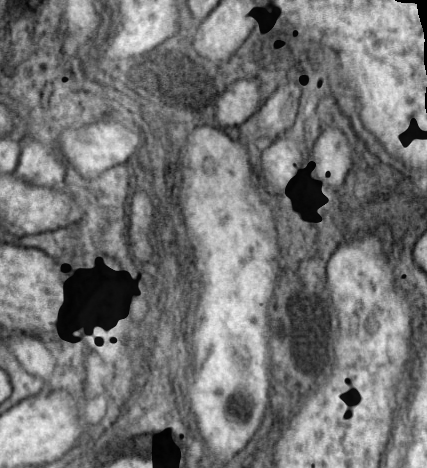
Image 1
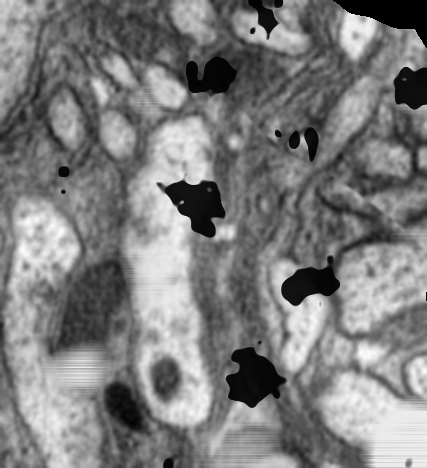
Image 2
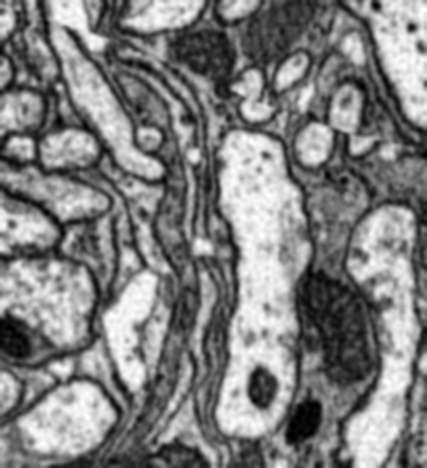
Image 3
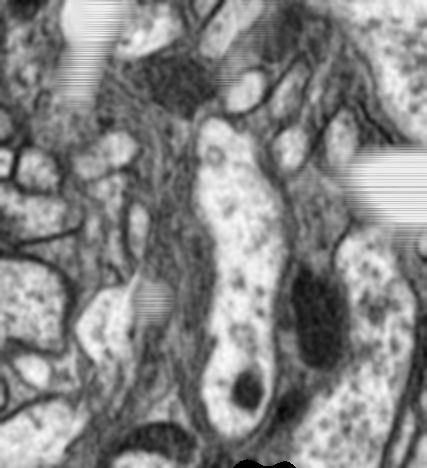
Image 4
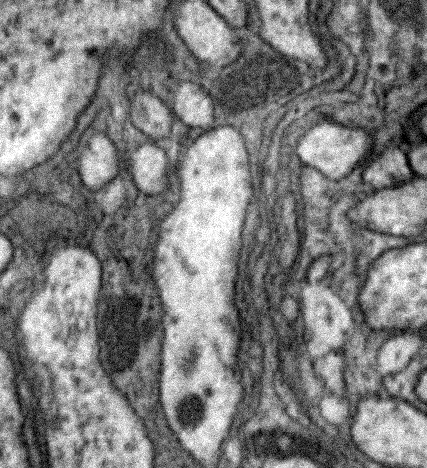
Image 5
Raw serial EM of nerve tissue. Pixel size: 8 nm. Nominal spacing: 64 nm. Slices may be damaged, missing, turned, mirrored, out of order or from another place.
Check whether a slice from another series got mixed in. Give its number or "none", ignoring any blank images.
none

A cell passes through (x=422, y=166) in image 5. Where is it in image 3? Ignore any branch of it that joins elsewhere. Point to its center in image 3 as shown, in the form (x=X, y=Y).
(x=19, y=149)

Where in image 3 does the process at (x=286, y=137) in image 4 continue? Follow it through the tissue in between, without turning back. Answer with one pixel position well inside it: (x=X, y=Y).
(x=314, y=145)

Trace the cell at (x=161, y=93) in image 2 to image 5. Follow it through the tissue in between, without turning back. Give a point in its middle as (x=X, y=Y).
(x=193, y=107)

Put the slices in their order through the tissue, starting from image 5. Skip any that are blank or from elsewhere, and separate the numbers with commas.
5, 1, 4, 2, 3

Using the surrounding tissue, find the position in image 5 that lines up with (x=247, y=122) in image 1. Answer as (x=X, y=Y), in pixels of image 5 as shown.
(x=179, y=122)

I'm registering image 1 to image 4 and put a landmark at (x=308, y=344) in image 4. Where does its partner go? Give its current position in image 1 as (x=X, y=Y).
(x=303, y=353)

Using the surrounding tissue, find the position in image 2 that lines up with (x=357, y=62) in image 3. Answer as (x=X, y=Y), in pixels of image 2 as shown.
(x=46, y=54)

